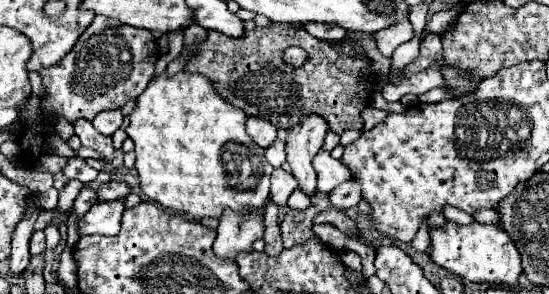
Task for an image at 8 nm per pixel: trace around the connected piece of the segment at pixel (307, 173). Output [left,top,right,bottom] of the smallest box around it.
[287,114,327,196]

